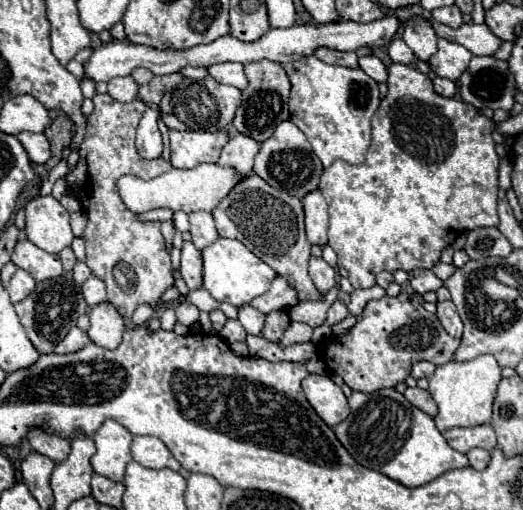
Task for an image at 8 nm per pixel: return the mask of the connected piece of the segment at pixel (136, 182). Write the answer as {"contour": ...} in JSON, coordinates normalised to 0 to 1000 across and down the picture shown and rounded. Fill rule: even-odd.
{"contour":[[[390,320],[379,324],[371,331],[325,331],[321,339],[310,339],[306,347],[294,351],[268,351],[268,347],[252,347],[252,343],[237,343],[229,347],[226,363],[226,378],[241,402],[245,414],[252,418],[275,418],[275,414],[291,414],[291,410],[325,410],[325,414],[352,414],[352,418],[367,418],[367,414],[405,414],[428,386],[436,386],[436,378],[444,375],[444,363],[451,363],[451,355],[463,355],[467,347],[459,347],[459,339],[451,339],[451,331],[436,331],[436,324],[417,324],[417,320]]]}

